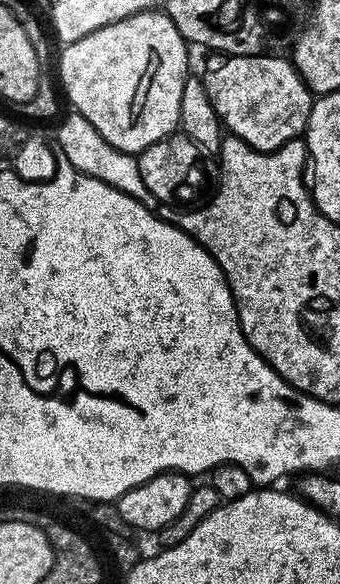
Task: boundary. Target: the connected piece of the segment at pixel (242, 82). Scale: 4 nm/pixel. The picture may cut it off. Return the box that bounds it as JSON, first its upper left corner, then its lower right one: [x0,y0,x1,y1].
[204,55,315,153]

